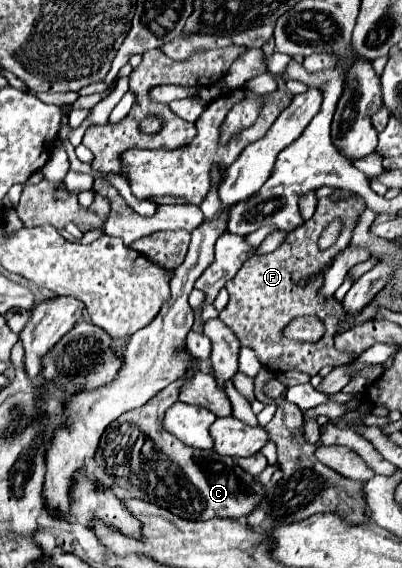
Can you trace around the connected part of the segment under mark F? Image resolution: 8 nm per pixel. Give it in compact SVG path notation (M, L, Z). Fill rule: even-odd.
M321 197L315 209L315 215L309 221L289 231L285 241L273 253L254 255L248 259L237 271L235 279L231 279L225 285L229 291L229 303L219 313L219 319L239 337L241 345L251 347L257 359L261 361L261 365L269 367L273 373L303 371L309 375L317 375L317 371L325 365L337 367L351 361L351 355L343 355L335 351L333 347L335 323L339 321L339 315L343 315L341 303L335 301L333 297L319 299L315 291L321 287L323 279L321 277L311 279L311 273L327 269L327 263L331 263L333 257L347 247L355 219L359 211L363 209L365 209L365 203L359 197L353 197L349 201L339 201L339 203L331 203L329 197ZM333 219L341 219L343 227L337 241L323 251L317 247L317 241ZM305 275L309 277L309 285L301 289L299 279L303 279ZM299 315L317 315L321 323L325 325L325 333L317 343L299 343L299 341L287 341L281 337L283 327Z

